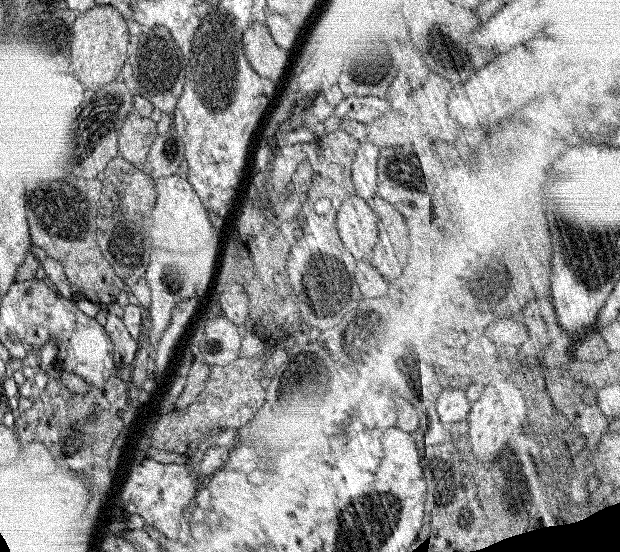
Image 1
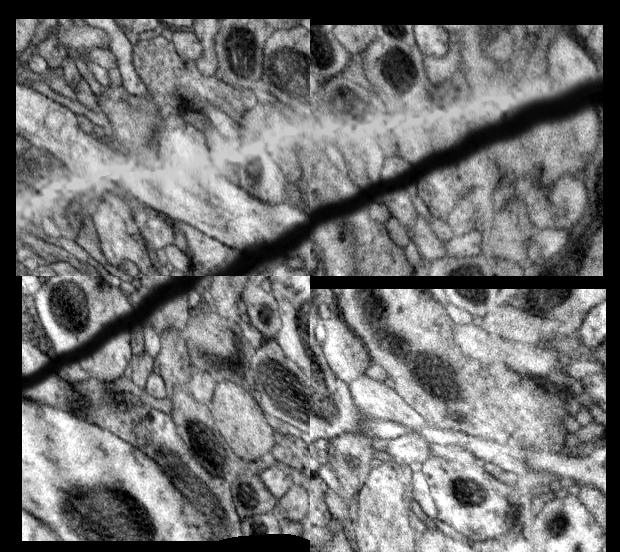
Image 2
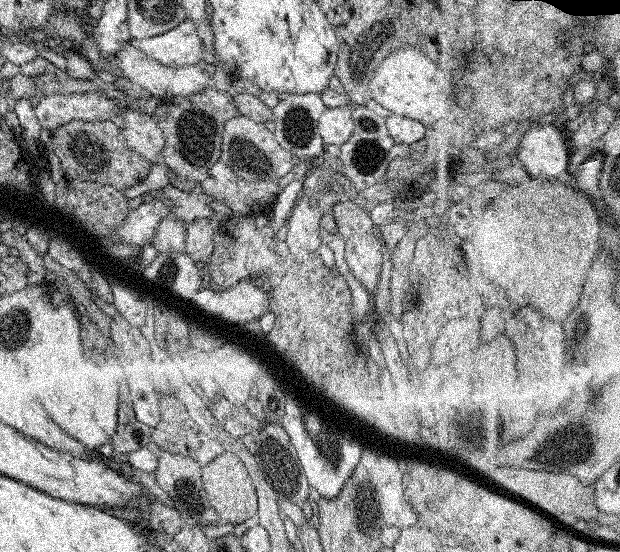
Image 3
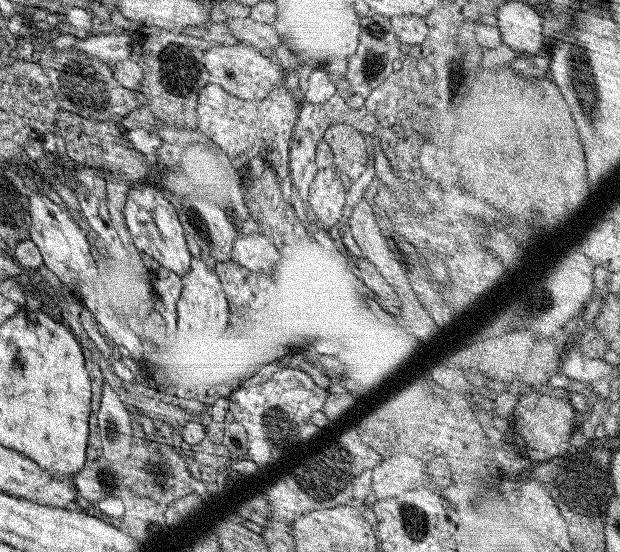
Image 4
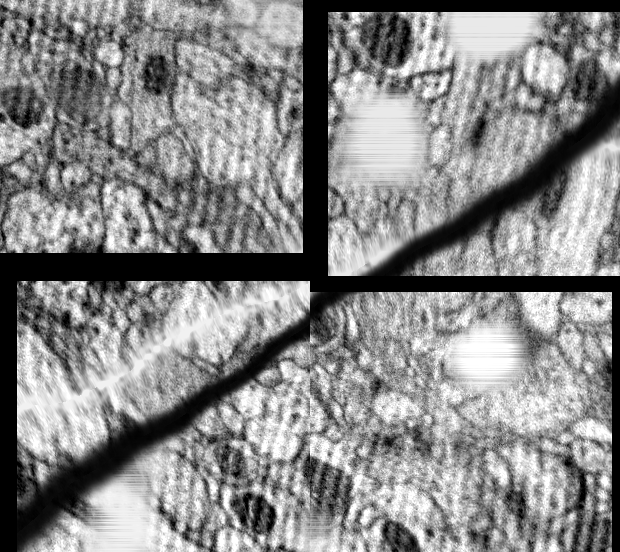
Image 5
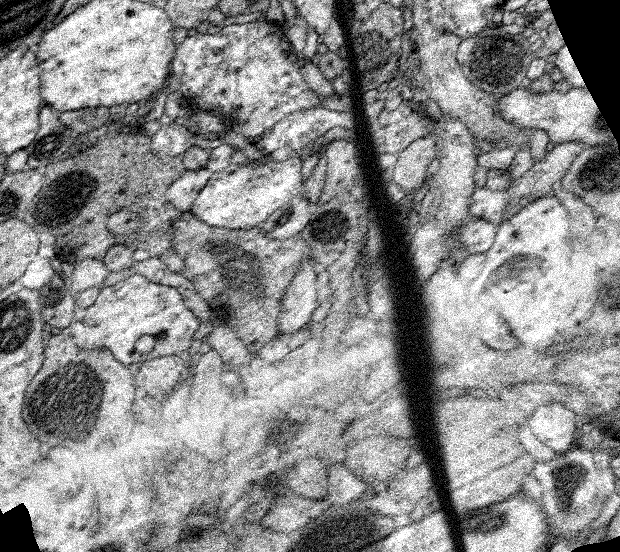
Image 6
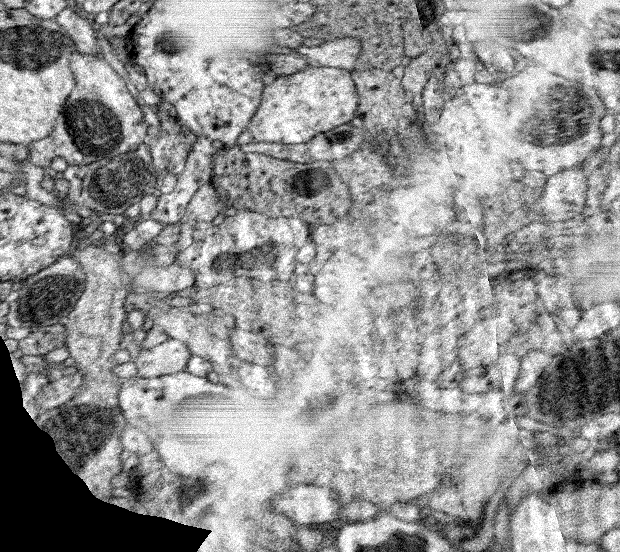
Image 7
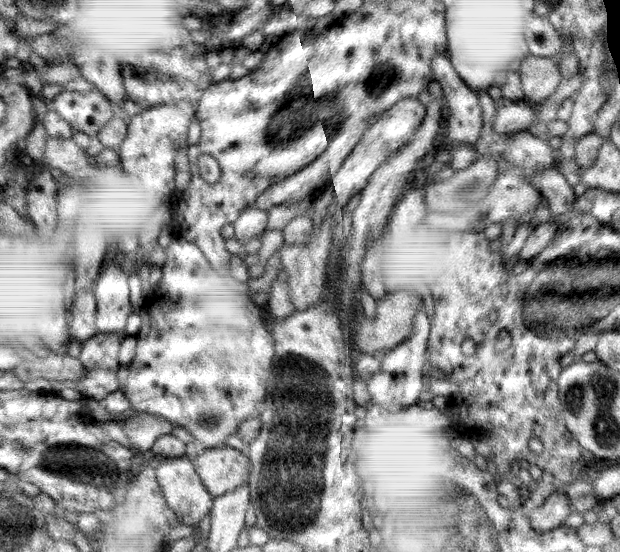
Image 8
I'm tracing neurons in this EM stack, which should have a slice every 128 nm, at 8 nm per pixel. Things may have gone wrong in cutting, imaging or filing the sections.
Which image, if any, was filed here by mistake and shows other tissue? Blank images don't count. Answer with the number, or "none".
8

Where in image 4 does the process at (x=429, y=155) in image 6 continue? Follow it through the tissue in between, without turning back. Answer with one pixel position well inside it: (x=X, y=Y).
(x=244, y=71)

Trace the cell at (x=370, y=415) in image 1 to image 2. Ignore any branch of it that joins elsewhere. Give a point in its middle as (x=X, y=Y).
(x=355, y=30)

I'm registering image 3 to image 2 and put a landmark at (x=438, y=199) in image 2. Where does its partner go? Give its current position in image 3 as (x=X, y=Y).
(x=417, y=326)

